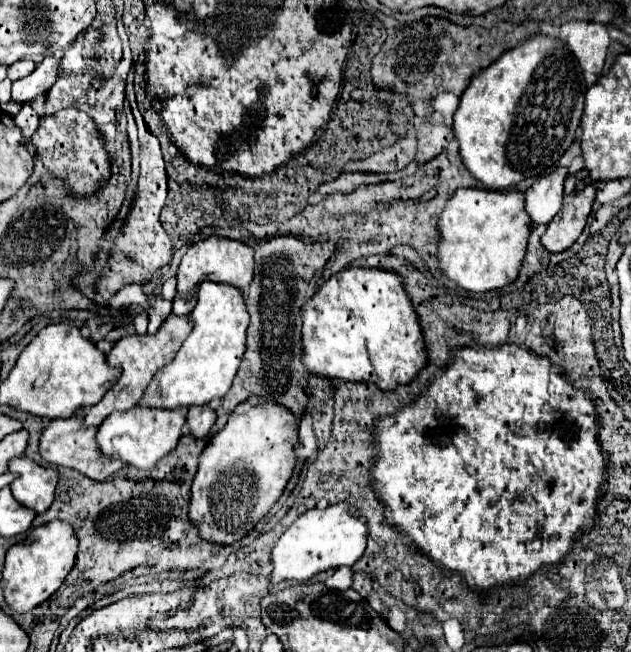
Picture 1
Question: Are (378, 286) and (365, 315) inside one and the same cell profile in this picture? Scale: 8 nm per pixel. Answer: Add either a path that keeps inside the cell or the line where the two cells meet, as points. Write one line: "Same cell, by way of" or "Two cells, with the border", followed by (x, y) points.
Same cell, by way of (374, 289), (367, 310)

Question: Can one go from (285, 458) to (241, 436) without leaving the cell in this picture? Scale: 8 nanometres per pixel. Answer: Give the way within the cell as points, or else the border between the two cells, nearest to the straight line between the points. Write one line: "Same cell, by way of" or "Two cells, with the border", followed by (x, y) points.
Same cell, by way of (277, 455)

